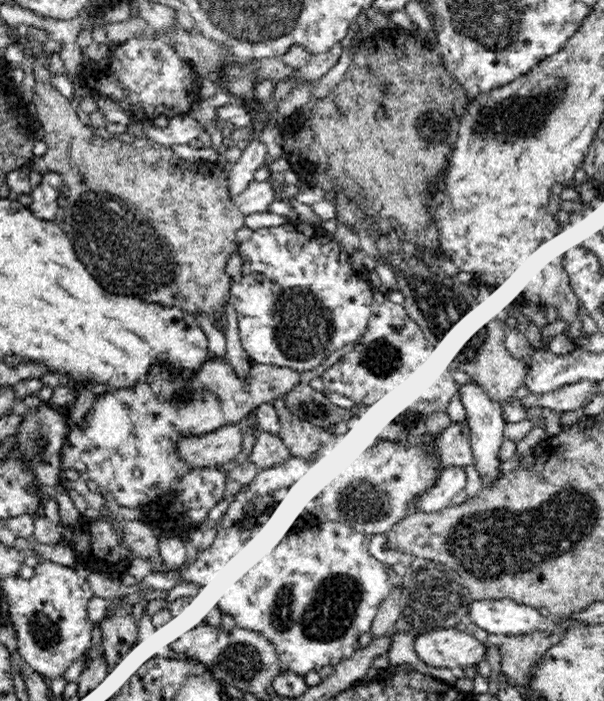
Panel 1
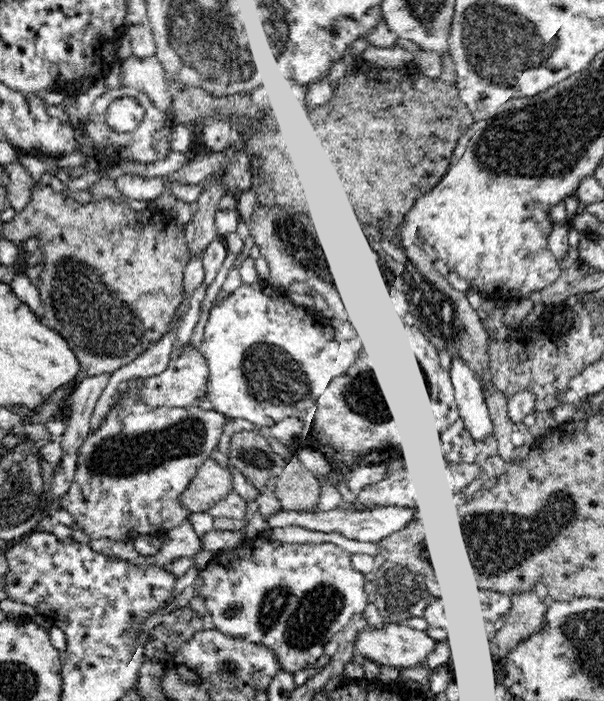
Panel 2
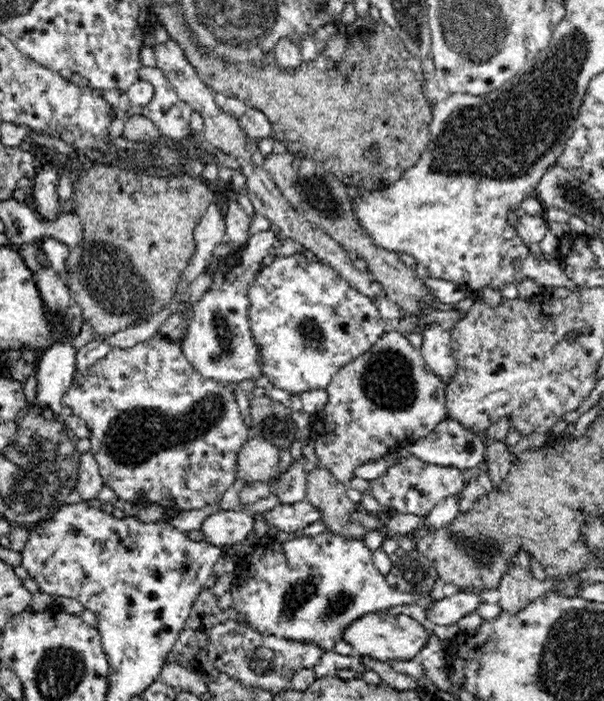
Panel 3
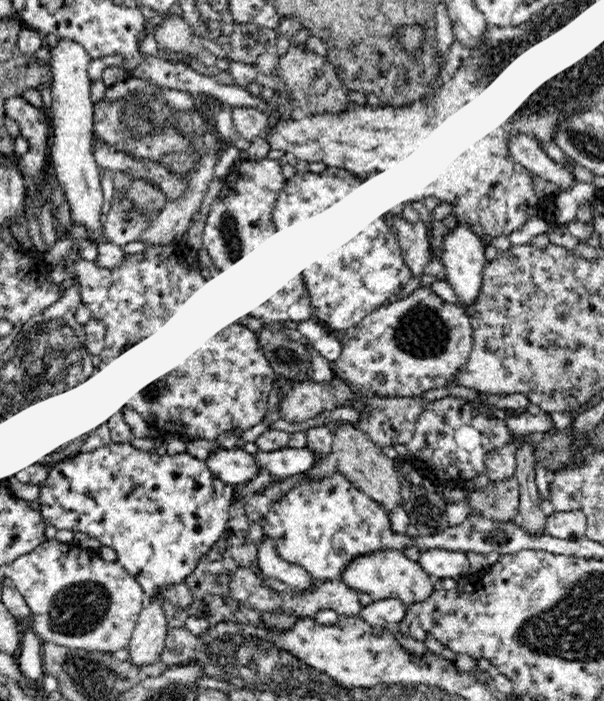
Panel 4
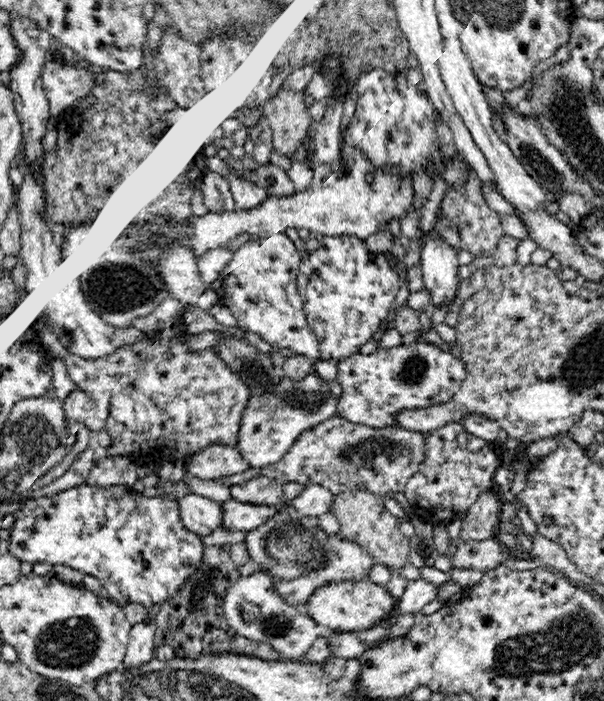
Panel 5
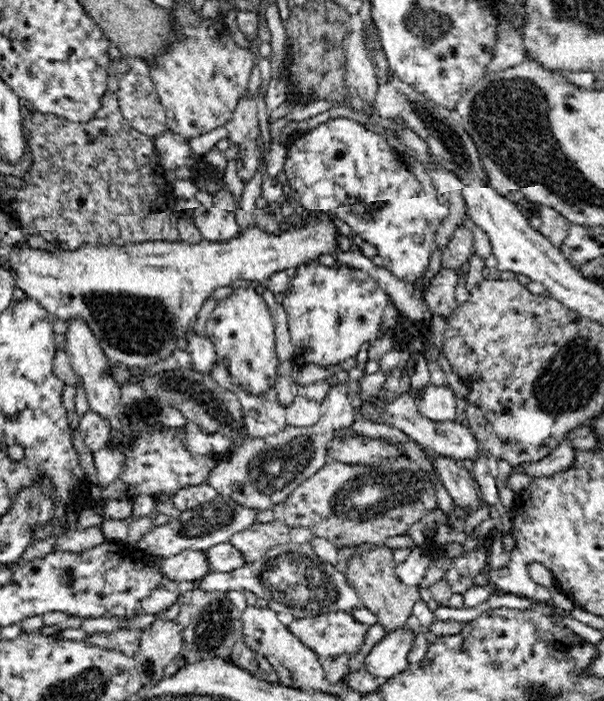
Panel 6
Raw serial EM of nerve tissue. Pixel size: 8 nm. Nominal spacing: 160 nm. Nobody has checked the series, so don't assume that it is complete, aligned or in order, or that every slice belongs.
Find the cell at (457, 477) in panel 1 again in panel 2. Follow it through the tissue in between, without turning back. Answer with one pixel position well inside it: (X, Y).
(371, 527)

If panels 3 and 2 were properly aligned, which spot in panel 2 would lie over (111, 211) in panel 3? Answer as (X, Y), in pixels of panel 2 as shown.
(89, 246)

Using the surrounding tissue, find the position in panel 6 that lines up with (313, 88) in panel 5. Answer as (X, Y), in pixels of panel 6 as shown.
(275, 130)

